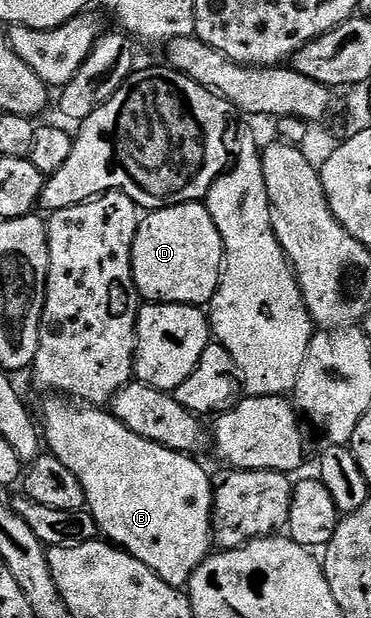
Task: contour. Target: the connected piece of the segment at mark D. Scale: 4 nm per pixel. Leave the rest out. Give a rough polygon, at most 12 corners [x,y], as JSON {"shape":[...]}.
{"shape":[[206,203],[148,211],[131,265],[144,301],[210,305],[223,239]]}

